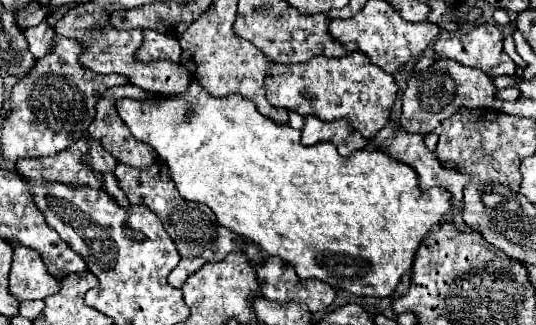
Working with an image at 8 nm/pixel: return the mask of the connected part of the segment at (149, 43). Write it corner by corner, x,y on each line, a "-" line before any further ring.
144,30
142,32
142,44
136,50
134,58
140,62
152,62
152,60
170,60
170,62
180,62
182,48
178,44
178,38
154,32
154,30

